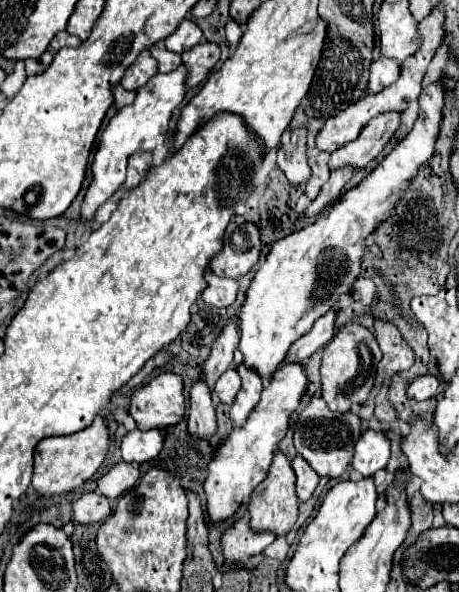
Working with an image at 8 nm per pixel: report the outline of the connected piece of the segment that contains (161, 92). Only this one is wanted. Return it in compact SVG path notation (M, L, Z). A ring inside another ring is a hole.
M180 66L178 70L170 72L170 74L156 74L146 88L140 88L134 102L124 106L122 110L118 110L106 130L100 136L96 154L94 154L94 162L92 162L92 182L90 188L86 190L84 202L82 202L82 222L90 222L94 212L122 186L122 182L126 180L126 160L130 154L134 152L154 152L156 146L164 144L166 134L168 134L168 122L172 118L172 112L182 104L184 96L186 96L186 88L184 88L184 66Z

